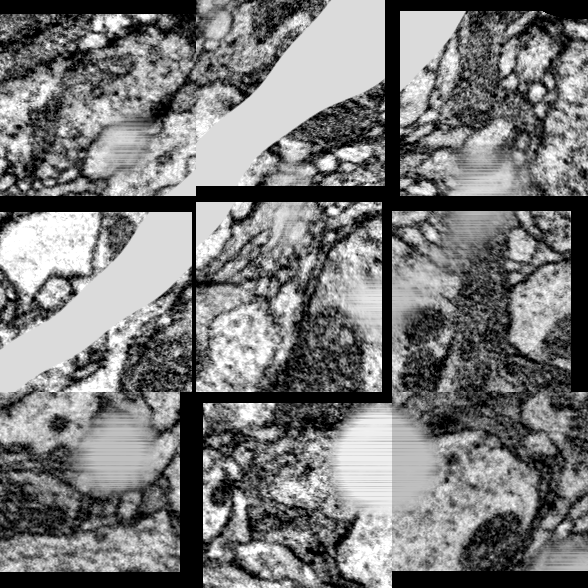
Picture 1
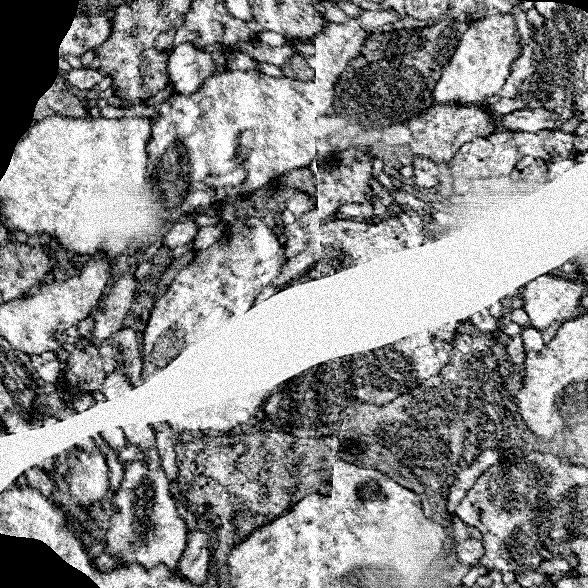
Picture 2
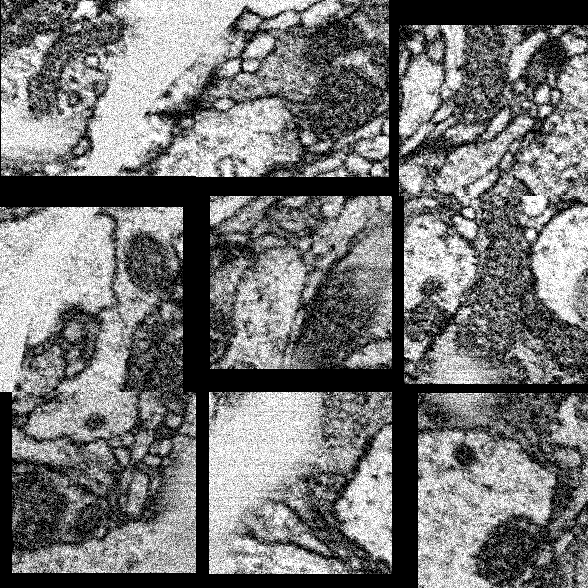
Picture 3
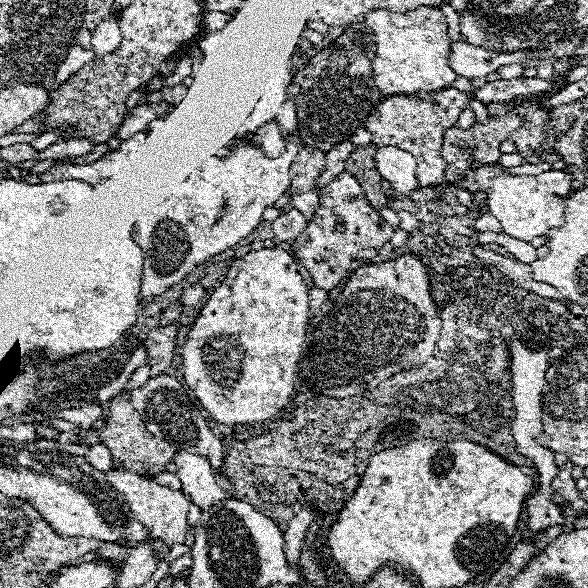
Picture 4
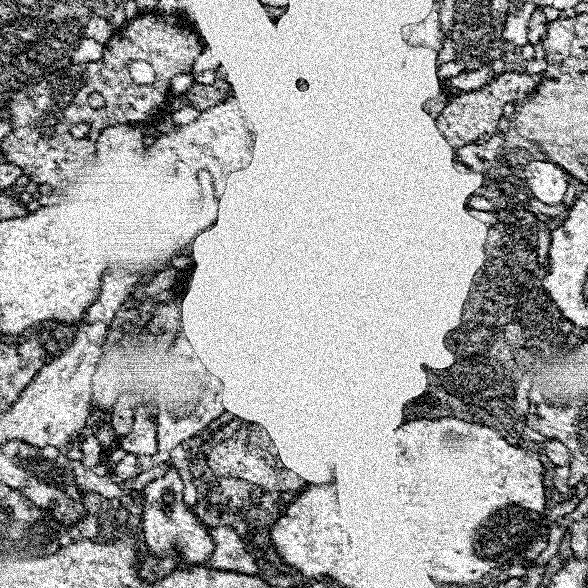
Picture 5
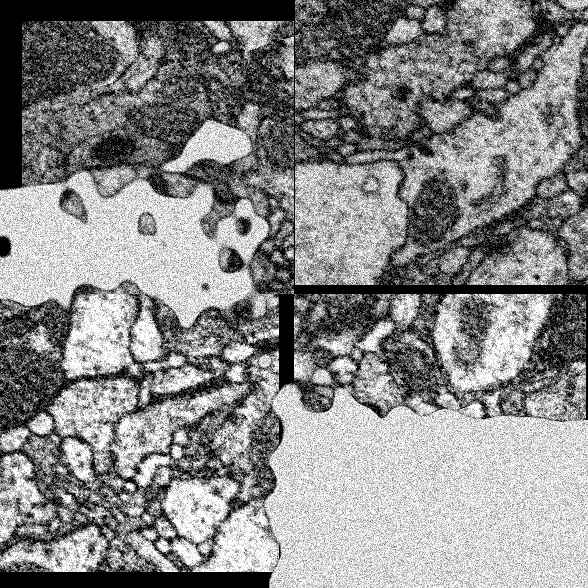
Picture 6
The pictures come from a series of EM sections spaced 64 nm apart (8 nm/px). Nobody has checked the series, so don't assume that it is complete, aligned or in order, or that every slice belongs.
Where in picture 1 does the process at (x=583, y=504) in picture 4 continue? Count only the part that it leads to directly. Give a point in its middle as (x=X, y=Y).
(x=541, y=444)

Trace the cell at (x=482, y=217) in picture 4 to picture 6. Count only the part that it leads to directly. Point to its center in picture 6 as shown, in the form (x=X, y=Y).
(x=165, y=529)

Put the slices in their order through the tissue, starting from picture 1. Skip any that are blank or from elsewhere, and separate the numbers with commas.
1, 3, 5, 2, 6, 4

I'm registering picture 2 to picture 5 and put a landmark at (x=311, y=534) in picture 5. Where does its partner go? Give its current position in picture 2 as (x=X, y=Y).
(x=262, y=565)

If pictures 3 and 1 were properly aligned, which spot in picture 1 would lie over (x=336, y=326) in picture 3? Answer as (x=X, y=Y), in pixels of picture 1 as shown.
(x=332, y=385)

